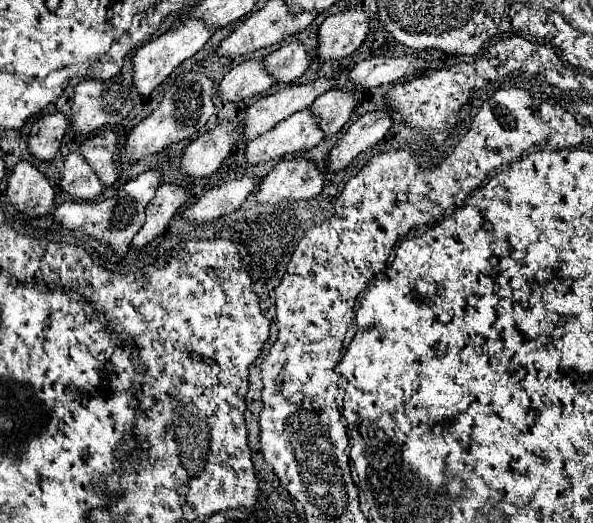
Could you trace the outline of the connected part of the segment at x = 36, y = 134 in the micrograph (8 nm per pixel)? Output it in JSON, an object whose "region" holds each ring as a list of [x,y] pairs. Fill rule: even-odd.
{"region":[[[64,113],[42,115],[30,129],[28,151],[40,161],[50,161],[60,149],[66,127],[68,127],[68,117]]]}

